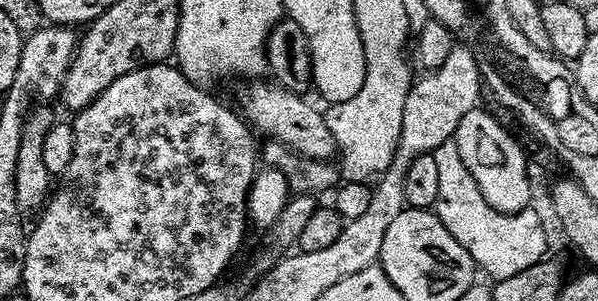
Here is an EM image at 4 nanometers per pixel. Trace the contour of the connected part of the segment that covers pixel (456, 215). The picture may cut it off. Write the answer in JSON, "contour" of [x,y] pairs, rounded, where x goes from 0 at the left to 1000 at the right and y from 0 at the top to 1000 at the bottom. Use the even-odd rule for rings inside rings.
{"contour":[[[768,545],[763,568],[766,641],[744,645],[742,731],[756,794],[763,794],[763,807],[769,807],[783,847],[789,847],[794,884],[819,917],[814,924],[841,934],[849,927],[849,914],[863,914],[863,900],[876,900],[876,887],[890,887],[890,874],[915,850],[913,761],[893,688],[871,694],[868,708],[829,701],[814,674],[809,648],[803,648],[803,621],[796,621],[796,595],[789,595],[783,555]]]}

